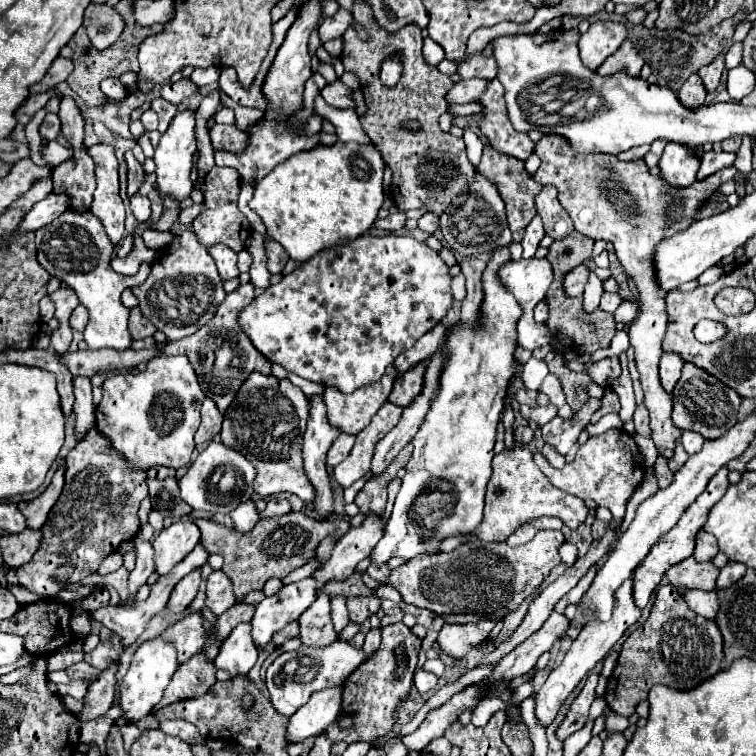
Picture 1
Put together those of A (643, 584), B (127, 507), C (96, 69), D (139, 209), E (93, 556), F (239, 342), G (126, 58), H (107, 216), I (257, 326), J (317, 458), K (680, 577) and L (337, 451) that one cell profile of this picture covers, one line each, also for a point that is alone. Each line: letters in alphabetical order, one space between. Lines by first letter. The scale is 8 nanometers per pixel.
A
B E
C G
D
F
H
I
J
K
L

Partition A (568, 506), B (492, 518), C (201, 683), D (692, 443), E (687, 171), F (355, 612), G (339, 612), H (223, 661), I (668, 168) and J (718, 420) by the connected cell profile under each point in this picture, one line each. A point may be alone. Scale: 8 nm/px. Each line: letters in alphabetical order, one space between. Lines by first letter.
A B
C
D
E I
F
G
H
J

